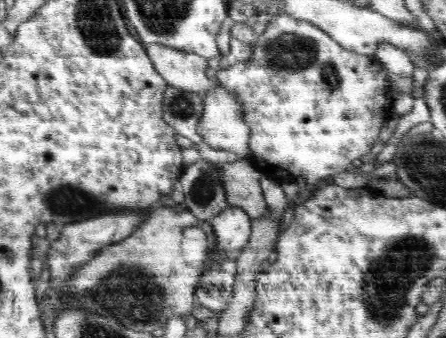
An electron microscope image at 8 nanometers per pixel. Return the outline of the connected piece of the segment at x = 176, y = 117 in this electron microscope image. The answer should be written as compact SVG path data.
M168 87L162 100L162 119L175 133L192 140L195 144L202 141L198 133L198 122L205 103L204 95L188 90Z

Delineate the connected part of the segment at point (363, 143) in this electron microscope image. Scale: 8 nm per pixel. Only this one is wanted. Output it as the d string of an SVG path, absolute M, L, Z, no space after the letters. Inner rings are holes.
M288 14L274 15L274 19L269 22L263 34L258 35L258 42L256 43L256 50L252 54L250 60L240 64L232 64L227 69L220 69L217 72L218 83L235 94L236 99L242 103L242 117L250 127L249 148L251 156L249 159L254 161L256 167L261 174L266 174L272 180L284 180L292 182L298 176L305 179L306 184L310 189L315 188L316 184L324 179L331 178L334 174L353 168L352 163L356 159L361 159L365 155L371 153L372 147L378 134L390 117L394 116L392 108L393 95L391 93L391 86L389 83L388 70L382 63L375 58L361 56L352 50L345 50L338 42L335 42L329 34L324 33L320 28L306 20L299 20L293 18Z

